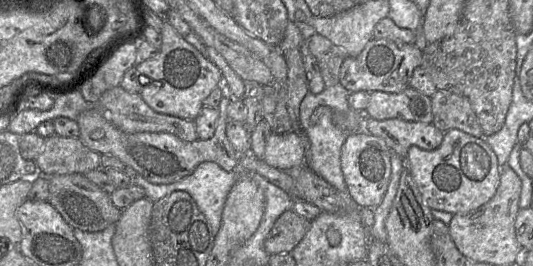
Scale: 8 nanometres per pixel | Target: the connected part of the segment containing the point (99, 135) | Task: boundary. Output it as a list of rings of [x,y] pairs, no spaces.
[[[223,97],[219,105],[219,119],[215,134],[208,140],[183,141],[170,133],[139,132],[126,133],[112,125],[102,111],[94,106],[82,112],[76,119],[79,139],[89,149],[101,154],[112,155],[129,165],[138,174],[154,184],[170,184],[190,175],[204,162],[217,163],[227,172],[236,171],[243,155],[239,154],[227,138],[229,121],[228,107],[231,98]]]

